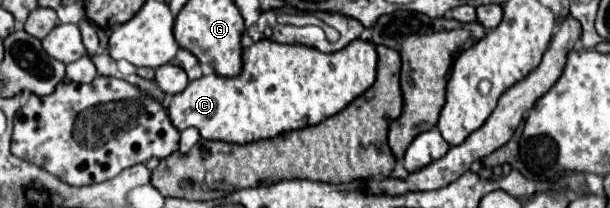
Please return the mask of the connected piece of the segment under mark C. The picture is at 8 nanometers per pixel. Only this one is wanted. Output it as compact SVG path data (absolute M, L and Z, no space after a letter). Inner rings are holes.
M260 39L246 47L242 57L244 67L238 77L210 73L190 81L182 93L172 97L168 115L178 131L196 127L202 139L246 145L318 125L372 87L378 63L374 45L362 39L352 41L336 53Z

